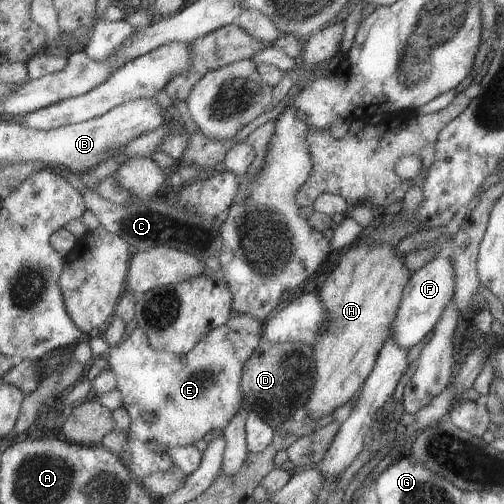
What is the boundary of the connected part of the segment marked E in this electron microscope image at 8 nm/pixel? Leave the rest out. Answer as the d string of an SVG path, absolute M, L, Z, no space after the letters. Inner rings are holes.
M232 314L225 324L209 330L187 355L151 350L140 328L108 348L104 358L115 374L122 406L131 420L126 434L128 452L133 456L126 467L133 477L140 481L147 474L167 471L173 466L167 455L150 455L149 444L165 448L187 446L202 439L209 430L222 431L227 426L243 404L240 376L244 362L263 337L262 327L263 323L255 317ZM143 413L153 415L153 421L145 421Z

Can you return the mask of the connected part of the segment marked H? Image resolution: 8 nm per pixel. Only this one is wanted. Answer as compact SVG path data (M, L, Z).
M367 241L359 246L354 244L341 255L341 260L336 264L335 270L329 272L329 276L322 282L319 288L319 300L325 308L327 320L321 324L319 336L313 342L315 384L310 387L308 397L303 402L303 408L298 413L299 416L306 415L313 420L329 418L335 408L343 406L360 392L363 381L375 364L379 350L389 336L389 326L395 318L403 288L411 278L411 274L403 264L403 256L396 255L394 246L395 244L377 246L377 244L368 244Z

